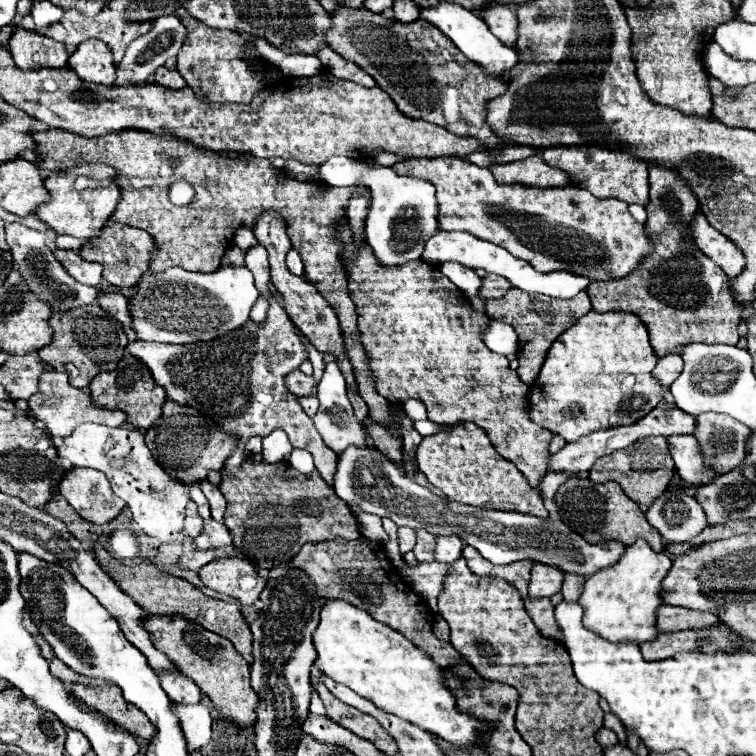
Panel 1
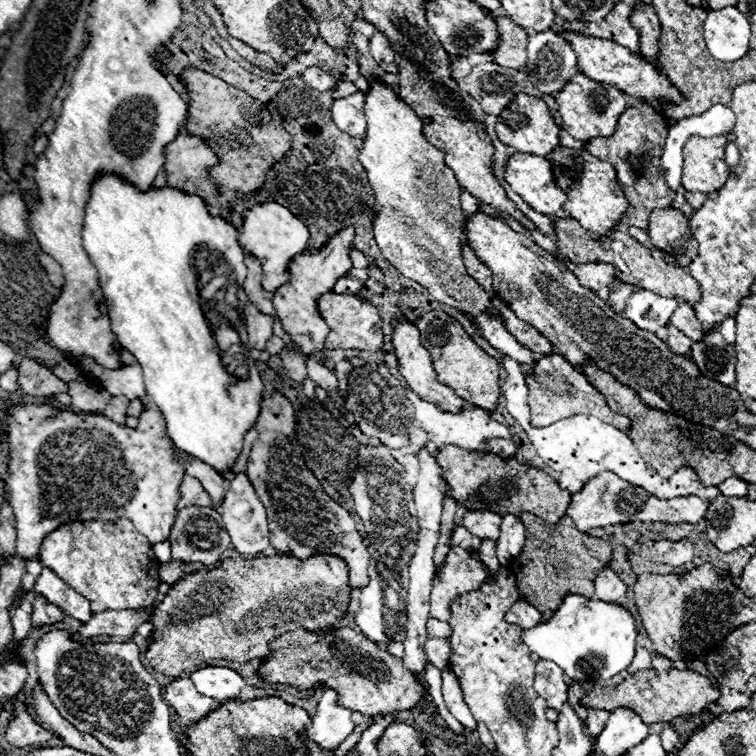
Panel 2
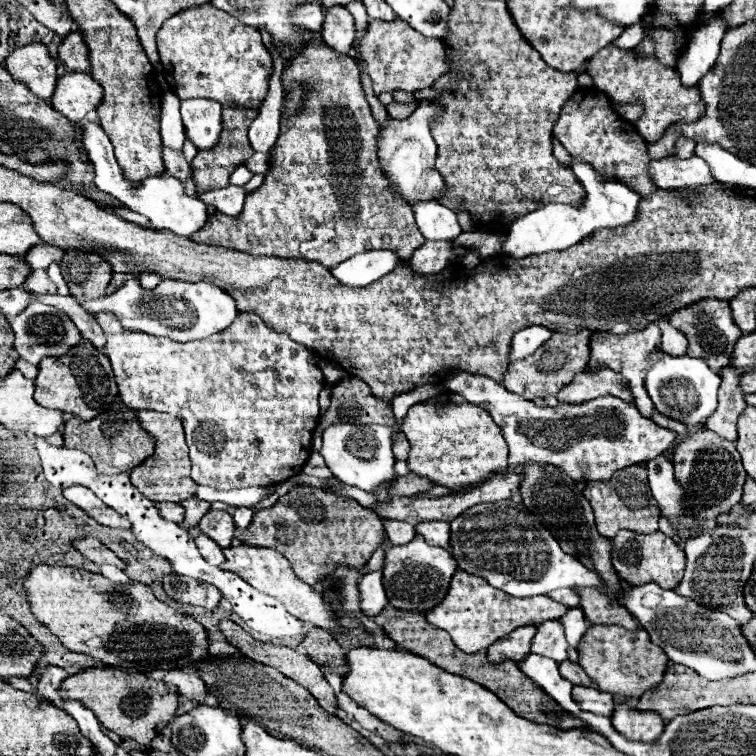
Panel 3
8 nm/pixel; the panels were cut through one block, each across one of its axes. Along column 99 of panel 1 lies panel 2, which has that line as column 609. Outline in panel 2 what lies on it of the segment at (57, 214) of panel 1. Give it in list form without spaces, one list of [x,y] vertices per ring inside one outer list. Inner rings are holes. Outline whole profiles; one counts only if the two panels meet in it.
[[[564,146],[554,150],[546,158],[552,162],[558,186],[568,194],[568,200],[564,202],[564,210],[568,212],[568,216],[580,222],[590,232],[596,232],[598,236],[610,234],[618,226],[622,214],[628,210],[628,200],[622,192],[622,186],[616,180],[614,166],[590,156],[586,150]]]

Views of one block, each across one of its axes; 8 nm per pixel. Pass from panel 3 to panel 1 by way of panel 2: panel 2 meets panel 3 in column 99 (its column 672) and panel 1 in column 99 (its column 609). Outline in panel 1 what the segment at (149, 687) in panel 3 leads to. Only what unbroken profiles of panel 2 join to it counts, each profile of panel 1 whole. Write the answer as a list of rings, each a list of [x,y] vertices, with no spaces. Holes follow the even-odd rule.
[[[74,684],[72,694],[78,696],[88,706],[102,710],[102,714],[106,714],[112,722],[116,722],[124,730],[132,732],[134,736],[152,740],[158,732],[156,726],[148,720],[148,716],[140,708],[136,708],[134,704],[128,704],[122,698],[122,690],[114,684],[108,684],[108,686]]]

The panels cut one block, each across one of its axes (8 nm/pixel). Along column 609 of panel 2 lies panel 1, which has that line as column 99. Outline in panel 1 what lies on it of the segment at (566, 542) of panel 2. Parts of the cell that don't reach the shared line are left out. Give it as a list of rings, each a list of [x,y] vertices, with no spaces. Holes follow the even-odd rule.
[[[96,544],[92,548],[92,554],[100,562],[104,572],[110,574],[112,580],[120,586],[120,590],[124,594],[128,594],[140,608],[148,610],[148,614],[158,614],[158,616],[178,614],[178,616],[182,616],[182,618],[186,618],[194,624],[200,624],[202,628],[218,634],[218,636],[224,636],[224,638],[232,640],[232,644],[236,646],[236,650],[240,654],[250,654],[252,652],[252,632],[250,632],[248,624],[244,622],[244,616],[240,614],[236,604],[228,604],[228,602],[206,596],[196,586],[192,586],[188,580],[164,574],[150,560],[142,560],[136,566],[126,566],[126,564],[118,562],[116,558],[112,558],[100,544]]]

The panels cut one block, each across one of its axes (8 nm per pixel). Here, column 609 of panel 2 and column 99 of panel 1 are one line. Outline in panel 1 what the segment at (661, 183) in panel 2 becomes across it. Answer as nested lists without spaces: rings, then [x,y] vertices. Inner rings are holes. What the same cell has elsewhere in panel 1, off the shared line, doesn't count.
[[[48,128],[34,132],[34,142],[34,152],[40,158],[42,170],[58,172],[84,162],[114,166],[120,176],[122,200],[110,220],[150,232],[158,246],[152,256],[164,258],[162,268],[182,266],[184,270],[212,272],[220,266],[220,258],[226,254],[238,228],[254,228],[256,218],[262,212],[280,214],[286,222],[292,248],[298,250],[304,260],[304,276],[328,300],[340,320],[346,356],[354,366],[358,392],[370,408],[368,416],[382,426],[392,426],[390,404],[376,392],[374,378],[368,370],[368,356],[360,344],[356,308],[348,292],[344,266],[340,262],[344,246],[334,232],[346,216],[348,202],[356,190],[354,186],[334,188],[318,180],[298,182],[274,168],[270,160],[254,160],[254,156],[242,154],[234,156],[234,152],[210,152],[206,148],[182,144],[182,140],[174,140],[174,136],[158,136],[152,132],[120,132],[100,136],[98,140],[82,140],[80,136],[70,136],[70,132]],[[178,180],[186,180],[194,188],[194,198],[186,206],[174,206],[168,198],[170,184]]]

